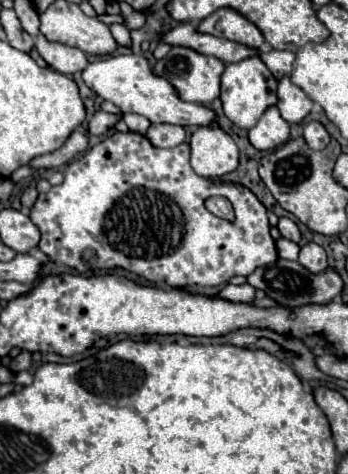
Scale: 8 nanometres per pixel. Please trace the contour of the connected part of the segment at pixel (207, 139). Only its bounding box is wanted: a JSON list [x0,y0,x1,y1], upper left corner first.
[190,123,238,177]

